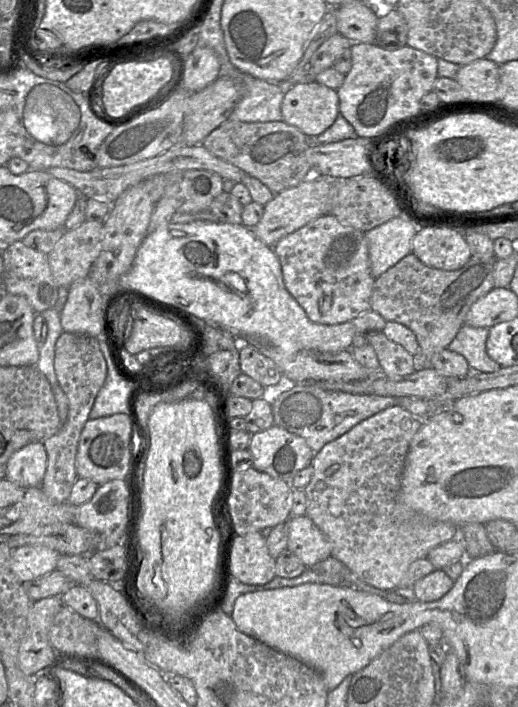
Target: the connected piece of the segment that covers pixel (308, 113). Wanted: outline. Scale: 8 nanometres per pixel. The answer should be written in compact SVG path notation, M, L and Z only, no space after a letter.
M315 81L286 88L282 101L283 121L300 129L308 137L316 137L328 129L339 113L339 97L333 90Z

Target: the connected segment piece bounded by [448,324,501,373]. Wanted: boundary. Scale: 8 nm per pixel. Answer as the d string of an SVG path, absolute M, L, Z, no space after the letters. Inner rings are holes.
M463 324L448 349L461 354L468 362L471 371L492 373L501 366L486 352L489 328L472 327Z

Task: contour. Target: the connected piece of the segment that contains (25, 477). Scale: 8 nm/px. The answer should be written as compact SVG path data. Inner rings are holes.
M32 442L14 452L4 465L5 478L19 486L40 486L47 467L42 442Z

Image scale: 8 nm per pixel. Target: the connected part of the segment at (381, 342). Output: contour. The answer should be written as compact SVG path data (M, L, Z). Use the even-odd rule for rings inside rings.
M369 332L368 343L373 347L382 374L392 380L399 380L415 371L415 358L401 345L389 340L383 332Z

